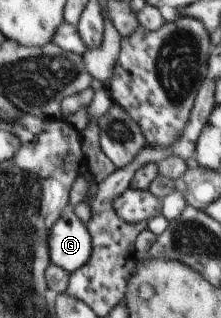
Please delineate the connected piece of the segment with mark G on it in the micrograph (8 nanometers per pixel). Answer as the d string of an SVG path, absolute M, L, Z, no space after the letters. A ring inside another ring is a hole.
M69 205L62 209L57 223L51 229L49 248L51 263L69 273L83 267L91 257L91 234L82 218Z

